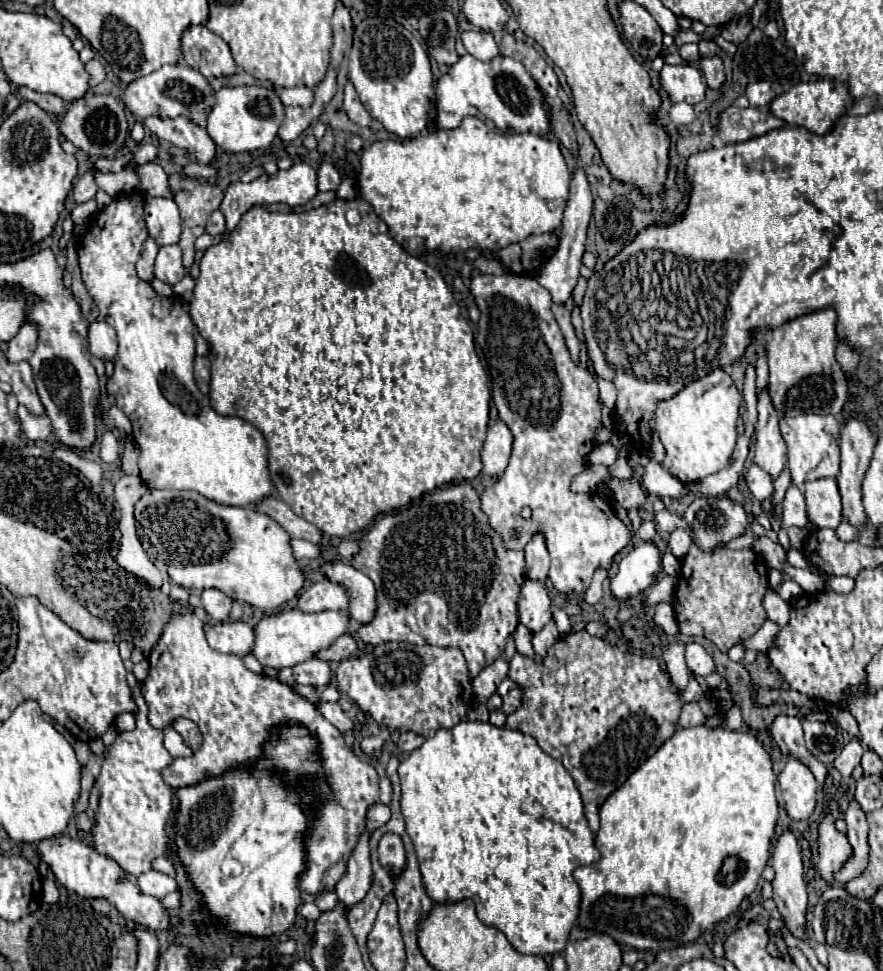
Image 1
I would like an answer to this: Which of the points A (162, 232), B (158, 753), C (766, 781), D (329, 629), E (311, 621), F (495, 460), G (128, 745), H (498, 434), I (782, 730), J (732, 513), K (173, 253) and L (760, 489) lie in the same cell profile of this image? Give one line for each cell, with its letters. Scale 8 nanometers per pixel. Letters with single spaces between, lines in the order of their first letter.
A
B G
C
D E
F H
I
J
K
L

